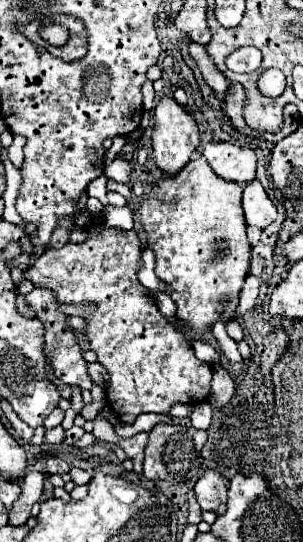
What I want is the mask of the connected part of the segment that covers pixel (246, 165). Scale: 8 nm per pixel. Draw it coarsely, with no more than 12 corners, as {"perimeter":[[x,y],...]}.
{"perimeter":[[208,142],[202,154],[224,180],[256,178],[256,154],[230,142]]}

